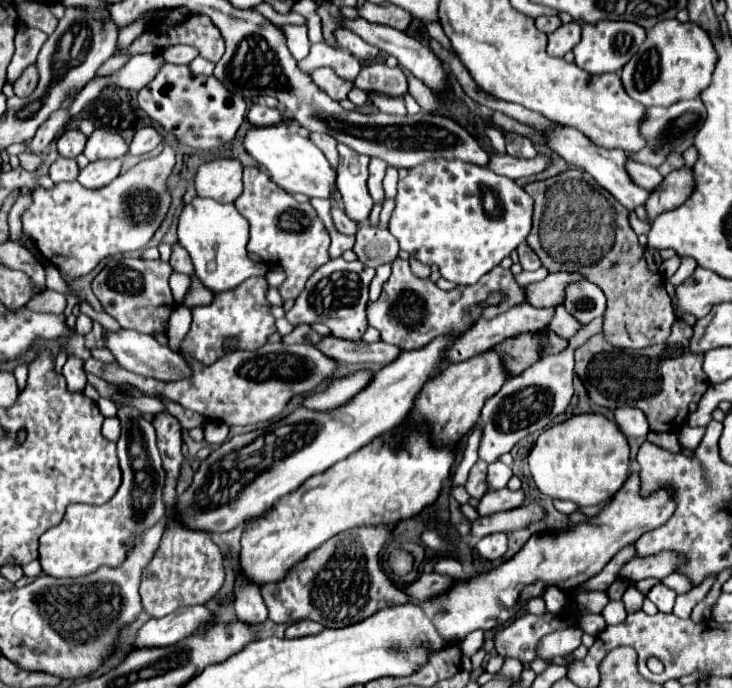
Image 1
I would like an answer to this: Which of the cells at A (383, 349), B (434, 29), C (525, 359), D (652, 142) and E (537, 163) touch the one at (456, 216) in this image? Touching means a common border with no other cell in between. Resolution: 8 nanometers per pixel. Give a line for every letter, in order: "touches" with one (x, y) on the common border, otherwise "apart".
A: apart
B: apart
C: apart
D: apart
E: touches (501, 174)

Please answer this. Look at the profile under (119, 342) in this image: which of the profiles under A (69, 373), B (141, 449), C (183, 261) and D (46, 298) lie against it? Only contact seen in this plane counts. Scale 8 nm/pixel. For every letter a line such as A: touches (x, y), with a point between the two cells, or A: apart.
A: apart
B: apart
C: apart
D: apart

